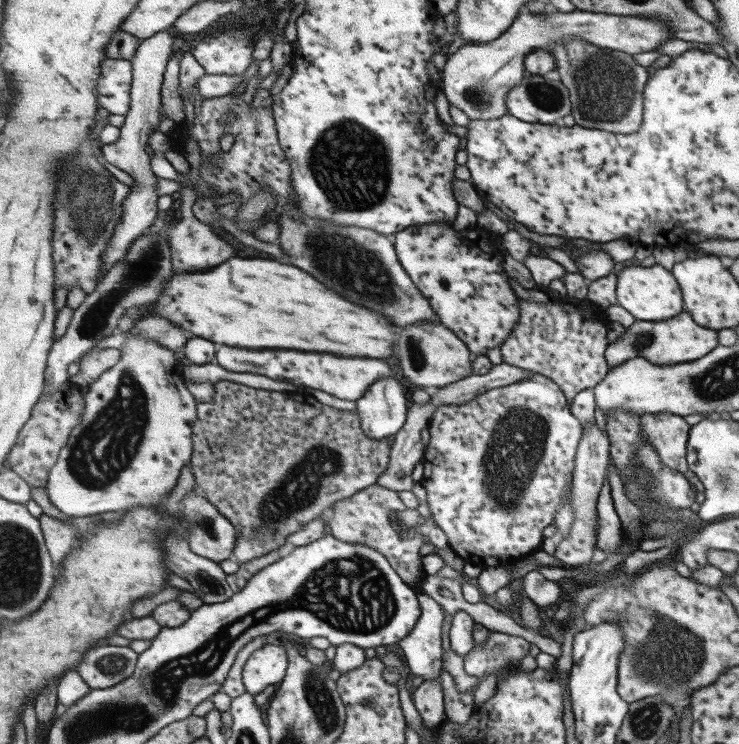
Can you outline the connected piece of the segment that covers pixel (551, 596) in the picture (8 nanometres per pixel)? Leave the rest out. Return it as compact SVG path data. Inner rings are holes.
M529 571L522 580L527 596L540 607L555 604L566 596L557 581L547 580L541 572Z

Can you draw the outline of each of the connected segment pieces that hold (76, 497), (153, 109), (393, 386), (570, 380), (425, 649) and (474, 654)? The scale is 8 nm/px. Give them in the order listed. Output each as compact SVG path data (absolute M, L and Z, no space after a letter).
M131 335L125 341L125 347L122 350L121 361L107 370L94 384L86 387L86 408L82 424L74 429L69 436L67 446L63 448L59 455L58 462L51 469L49 482L47 483L46 492L54 506L57 506L61 512L67 516L95 516L95 514L105 514L105 512L115 512L115 510L129 510L139 505L155 505L163 498L168 497L171 490L175 488L181 468L188 462L191 462L194 452L194 425L198 419L198 400L187 387L187 379L180 370L182 363L178 361L178 356L171 351L169 347L141 335Z
M161 31L157 35L145 39L139 45L132 60L132 103L130 111L125 115L125 122L121 126L121 136L118 141L115 141L115 144L103 144L102 153L106 162L129 174L135 180L135 184L131 186L131 194L127 196L127 200L123 204L125 212L121 216L117 232L107 246L107 252L103 254L103 268L99 272L101 273L99 282L103 277L107 277L109 270L113 269L119 260L123 259L125 255L129 255L127 254L129 247L153 226L157 220L157 214L159 214L159 208L157 208L159 177L153 172L152 158L147 154L147 145L152 142L154 132L161 130L161 115L164 112L162 109L162 86L164 85L167 65L174 55L173 44L175 44L175 32L173 34L173 32Z
M390 376L377 382L366 396L356 401L362 430L375 440L395 438L408 420L407 404L409 398L397 378Z
M557 296L557 300L539 303L519 298L521 317L501 347L507 364L549 376L571 404L581 392L606 380L607 314L586 299L580 300L577 309L567 310L563 299Z
M423 590L417 593L422 616L414 632L398 644L412 676L422 676L424 681L439 680L444 674L442 634L446 612Z
M497 631L488 636L485 645L475 644L472 652L464 656L465 670L480 680L491 674L498 678L503 672L521 666L521 660L530 654L532 642L523 636Z

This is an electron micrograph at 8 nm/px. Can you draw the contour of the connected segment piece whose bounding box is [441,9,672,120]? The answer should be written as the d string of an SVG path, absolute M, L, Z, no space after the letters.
M548 9L543 14L524 11L511 28L493 42L465 42L455 54L450 54L444 64L442 88L448 102L461 108L470 120L498 119L509 113L507 95L521 83L527 71L525 59L535 49L551 49L569 39L583 39L604 49L624 52L628 55L649 52L671 40L666 22L639 16L620 16L577 10L563 13Z

